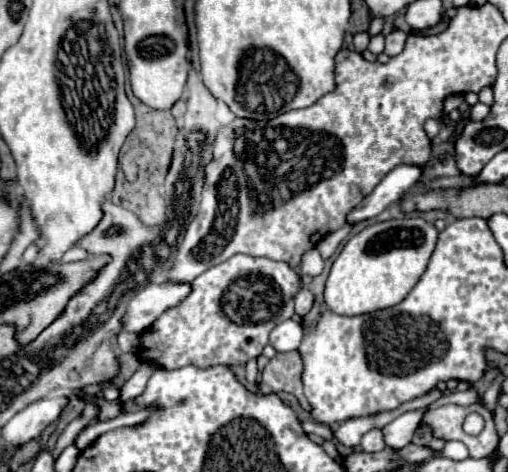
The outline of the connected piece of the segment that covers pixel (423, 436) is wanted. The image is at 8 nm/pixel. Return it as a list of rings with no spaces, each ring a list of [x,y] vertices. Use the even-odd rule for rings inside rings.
[[[422,423],[422,425],[420,425],[418,429],[416,429],[416,433],[414,433],[414,439],[412,439],[412,443],[416,443],[416,445],[428,445],[432,437],[434,437],[434,433],[432,433],[430,425]]]

